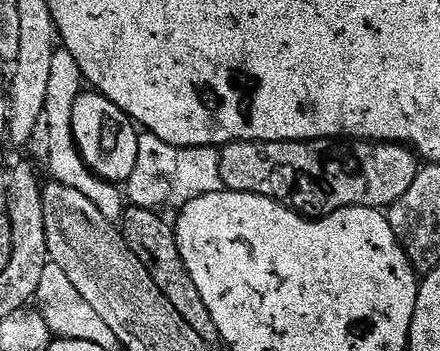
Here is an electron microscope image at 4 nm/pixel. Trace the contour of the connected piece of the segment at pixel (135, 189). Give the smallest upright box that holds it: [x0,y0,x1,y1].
[126,131,225,210]

